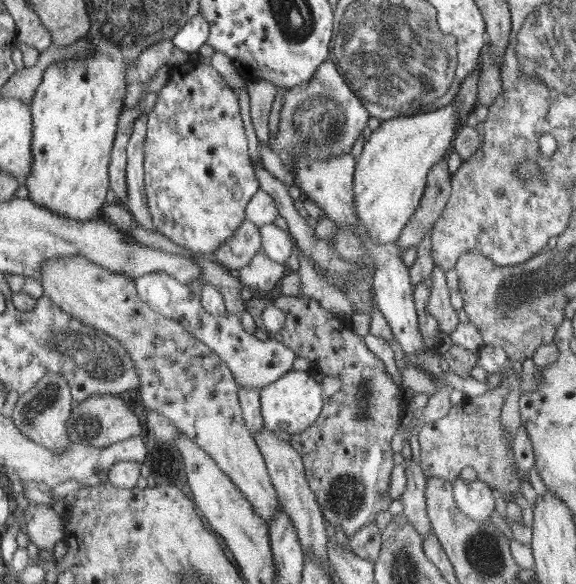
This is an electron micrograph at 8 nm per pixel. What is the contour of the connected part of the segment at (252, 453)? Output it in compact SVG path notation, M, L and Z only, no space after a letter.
M82 255L48 259L42 267L41 282L44 296L62 307L63 311L77 316L83 323L103 331L126 347L130 358L134 360L134 369L138 371L139 376L138 391L133 397L140 399L147 411L154 411L166 417L191 441L199 444L199 447L202 447L203 451L206 451L242 490L243 495L255 507L254 512L269 525L279 511L277 489L270 479L257 440L246 427L241 401L238 399L239 385L227 363L212 348L207 347L202 340L187 331L183 324L155 312L138 295L133 279L113 273Z

